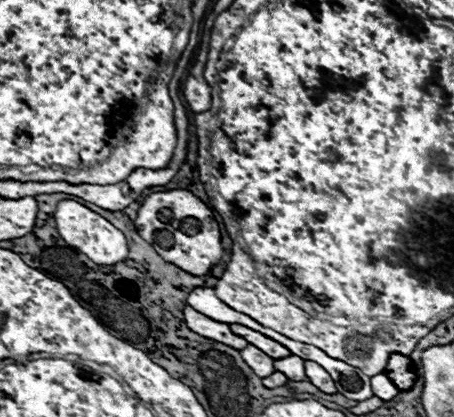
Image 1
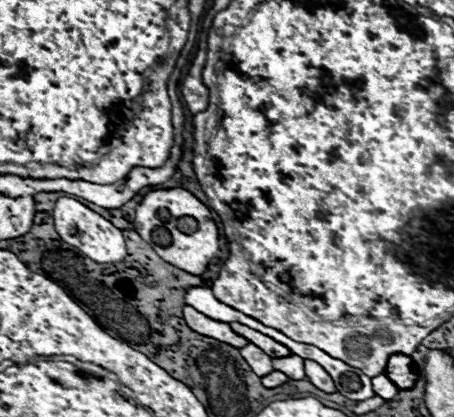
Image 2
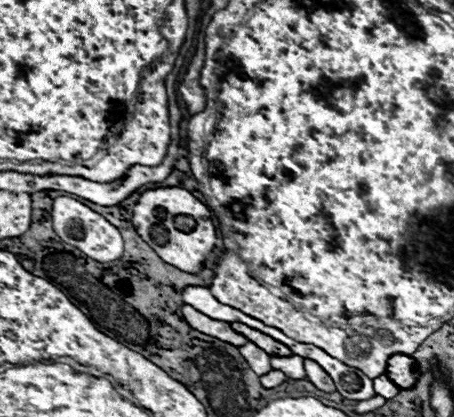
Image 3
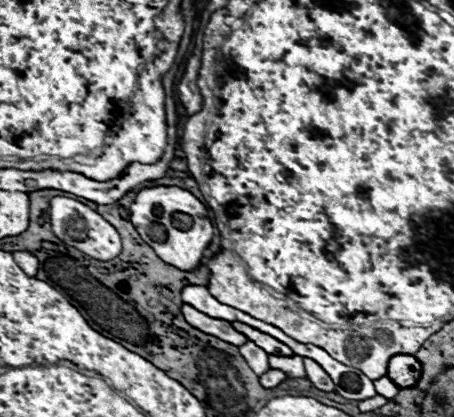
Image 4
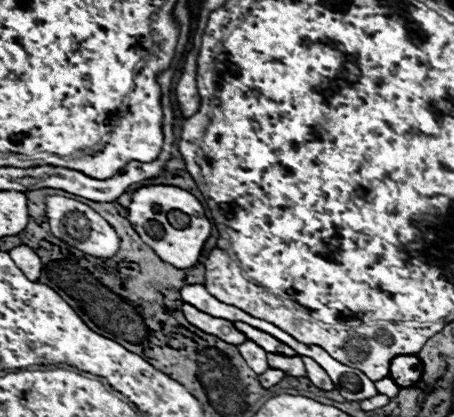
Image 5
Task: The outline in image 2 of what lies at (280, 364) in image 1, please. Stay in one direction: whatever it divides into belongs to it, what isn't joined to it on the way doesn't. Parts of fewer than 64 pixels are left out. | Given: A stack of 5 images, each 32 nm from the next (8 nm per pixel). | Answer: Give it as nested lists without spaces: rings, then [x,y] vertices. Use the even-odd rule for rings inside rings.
[[[286,356],[286,358],[272,358],[272,364],[276,370],[284,372],[290,380],[304,380],[304,360],[298,356]]]

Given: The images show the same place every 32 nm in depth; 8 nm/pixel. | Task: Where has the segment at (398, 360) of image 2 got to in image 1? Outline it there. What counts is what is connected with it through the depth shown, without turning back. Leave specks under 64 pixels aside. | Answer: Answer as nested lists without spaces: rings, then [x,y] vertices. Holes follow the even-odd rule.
[[[392,354],[392,358],[388,358],[386,374],[388,374],[388,378],[392,378],[392,382],[396,382],[396,386],[400,390],[412,388],[416,378],[418,378],[412,360],[408,356],[402,356],[402,354]]]

